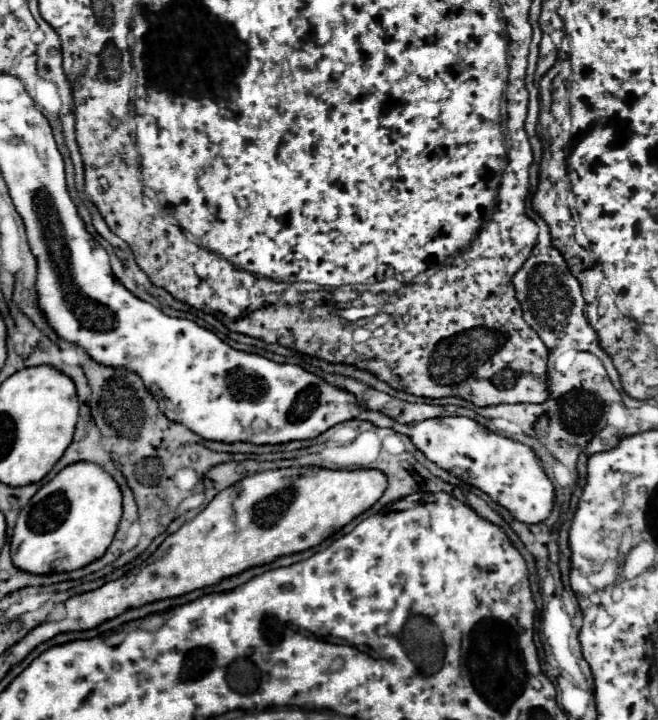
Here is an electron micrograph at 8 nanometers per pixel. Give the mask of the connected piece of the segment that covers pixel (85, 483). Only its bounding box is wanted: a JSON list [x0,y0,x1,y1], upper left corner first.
[11,460,123,574]

